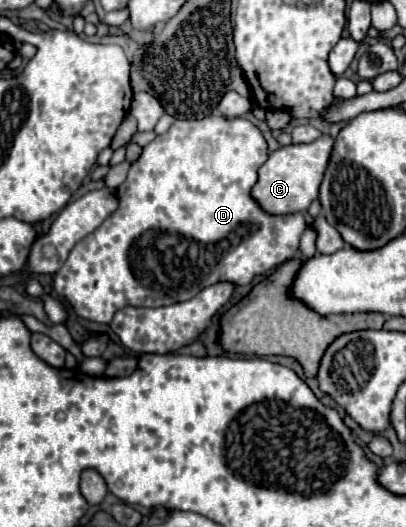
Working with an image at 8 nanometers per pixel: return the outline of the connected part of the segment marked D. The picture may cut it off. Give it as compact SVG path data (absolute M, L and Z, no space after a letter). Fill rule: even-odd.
M209 115L203 119L195 119L195 121L175 121L167 133L157 135L147 147L143 147L141 157L129 169L127 181L117 189L117 201L119 201L117 211L111 217L107 217L97 231L93 231L91 235L87 235L83 241L79 241L73 247L73 251L69 253L69 257L63 263L63 267L59 269L59 273L55 273L55 279L53 279L55 291L61 297L65 297L65 301L73 307L73 311L79 317L89 319L89 321L97 321L97 323L109 323L113 319L115 311L123 309L129 303L133 307L163 307L163 305L193 299L199 291L203 291L203 287L209 287L211 283L227 281L231 285L249 285L257 275L267 275L269 271L273 271L281 263L293 259L299 249L299 239L301 239L303 231L307 229L303 213L269 215L251 197L251 187L257 183L257 171L267 161L267 157L269 157L269 151L267 151L265 137L247 119L227 119L227 117Z

